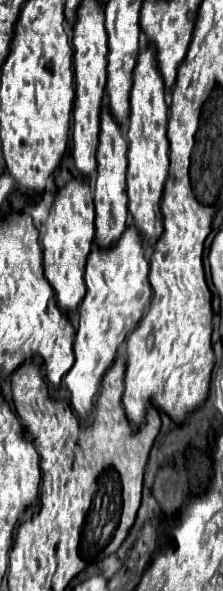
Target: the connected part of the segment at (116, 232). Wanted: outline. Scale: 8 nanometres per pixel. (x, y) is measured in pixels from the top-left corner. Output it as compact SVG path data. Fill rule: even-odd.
M101 112L101 134L97 150L97 184L95 184L95 244L99 248L113 246L127 228L127 142L111 112Z

